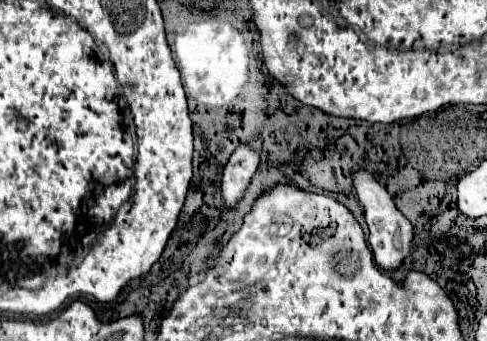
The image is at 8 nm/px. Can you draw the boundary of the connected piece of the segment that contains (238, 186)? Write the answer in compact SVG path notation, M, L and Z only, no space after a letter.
M242 144L238 150L230 156L228 164L222 172L222 198L224 208L232 210L244 196L248 184L252 182L256 170L258 170L258 152L252 150L252 144Z

